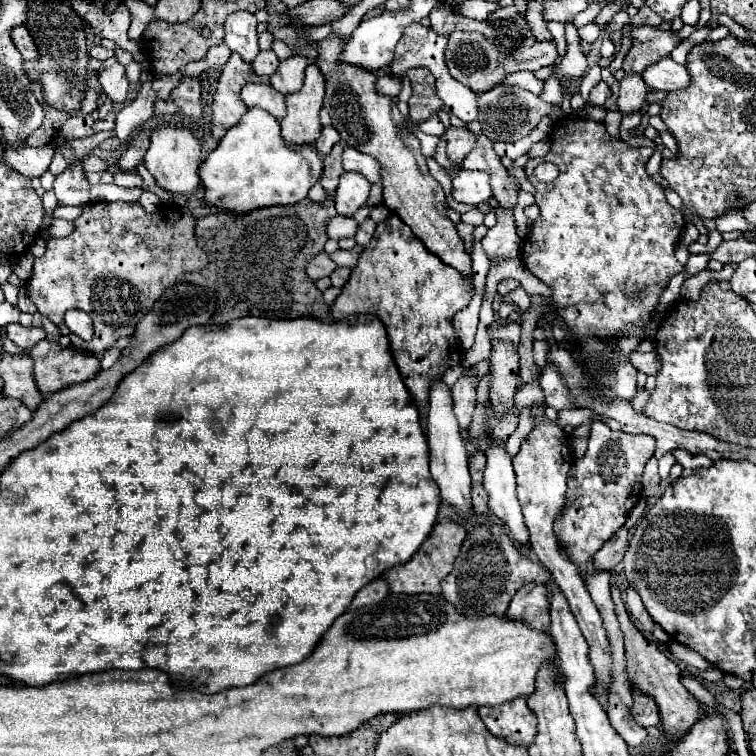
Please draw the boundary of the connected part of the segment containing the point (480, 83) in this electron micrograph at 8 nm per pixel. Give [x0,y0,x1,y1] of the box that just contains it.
[446,32,558,94]

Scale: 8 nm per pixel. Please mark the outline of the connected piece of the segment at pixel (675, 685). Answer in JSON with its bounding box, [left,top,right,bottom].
[612,588,704,740]

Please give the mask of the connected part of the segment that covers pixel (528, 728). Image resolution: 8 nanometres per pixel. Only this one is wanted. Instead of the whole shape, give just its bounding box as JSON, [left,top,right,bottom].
[478,698,538,748]

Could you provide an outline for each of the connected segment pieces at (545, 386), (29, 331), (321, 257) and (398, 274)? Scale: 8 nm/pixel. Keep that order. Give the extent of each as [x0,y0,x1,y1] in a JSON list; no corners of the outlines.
[[540,364,572,410],[6,324,44,350],[306,252,338,280],[330,214,472,416]]

